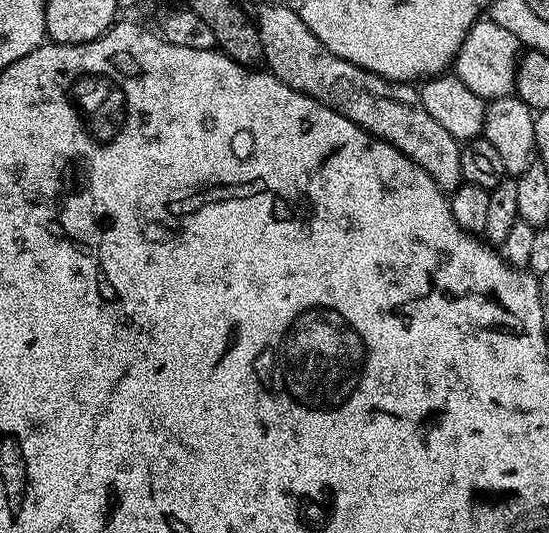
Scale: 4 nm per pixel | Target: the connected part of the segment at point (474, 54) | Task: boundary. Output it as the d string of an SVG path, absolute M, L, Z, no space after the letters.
M480 18L465 34L453 61L453 75L469 90L490 102L496 96L510 96L515 90L515 65L521 60L521 43L516 35L497 26L489 18Z

